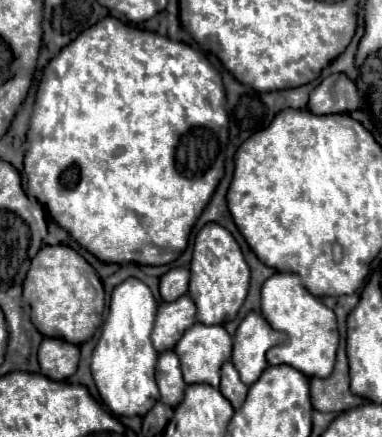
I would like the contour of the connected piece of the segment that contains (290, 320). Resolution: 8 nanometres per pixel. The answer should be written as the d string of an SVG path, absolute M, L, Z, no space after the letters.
M275 273L271 275L261 289L261 311L267 323L285 333L287 341L271 347L267 351L269 365L287 363L297 367L307 377L329 377L335 365L335 353L339 345L339 329L335 313L321 303L321 299L313 297L301 283L295 273Z

